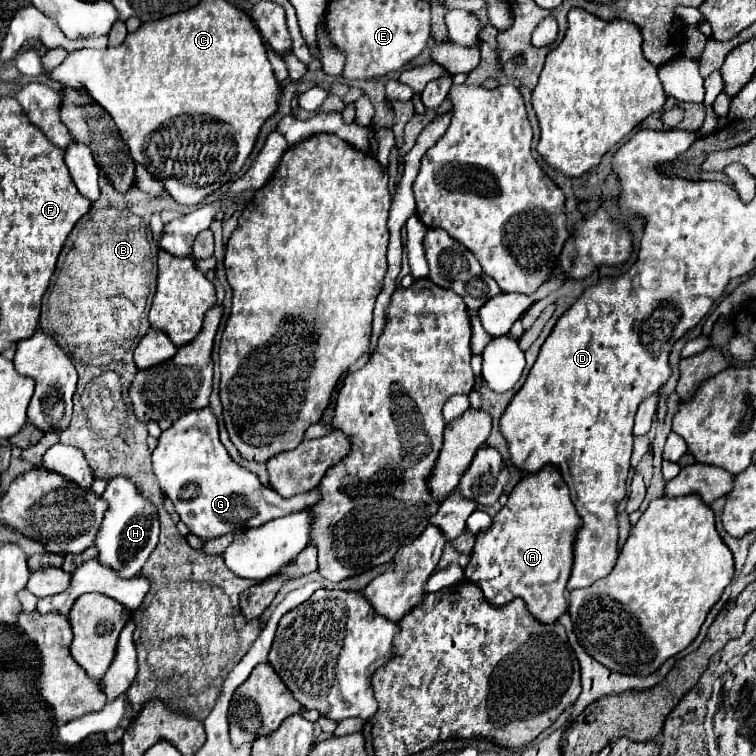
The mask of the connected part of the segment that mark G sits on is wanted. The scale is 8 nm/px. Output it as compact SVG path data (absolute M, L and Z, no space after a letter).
M208 407L186 413L170 429L162 431L158 445L152 451L152 471L154 471L154 477L158 479L164 495L174 503L174 509L176 509L180 521L190 529L190 533L194 533L196 537L200 537L204 541L220 537L224 533L236 533L236 531L260 527L276 517L284 517L288 513L302 511L302 509L306 509L306 505L312 505L320 499L318 489L312 489L304 495L294 495L290 499L284 499L276 491L272 491L268 485L262 485L256 473L234 463L218 439L218 423Z

